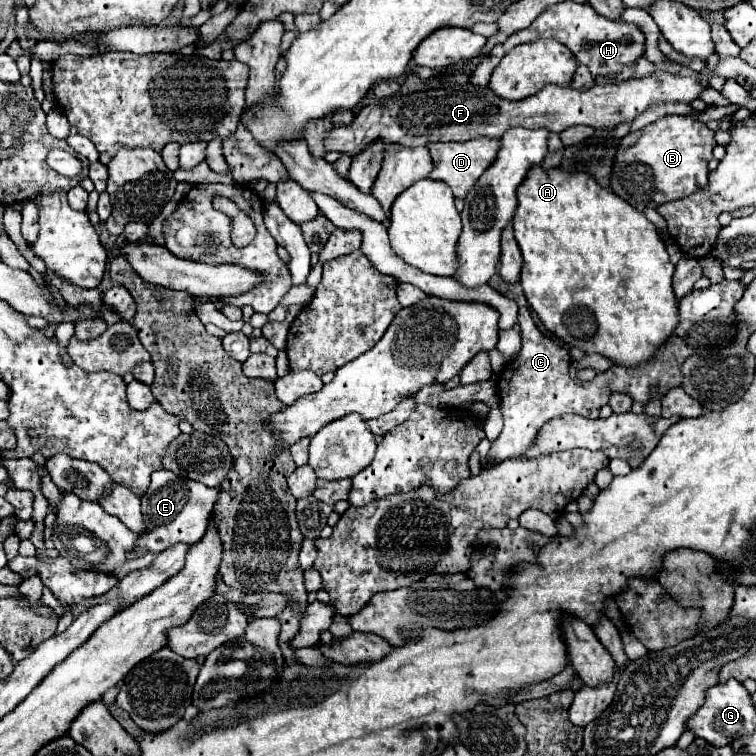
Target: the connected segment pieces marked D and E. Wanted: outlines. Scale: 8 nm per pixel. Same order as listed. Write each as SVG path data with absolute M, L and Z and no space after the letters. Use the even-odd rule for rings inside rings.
M474 138L468 142L446 142L446 144L428 144L434 170L430 172L430 178L446 182L456 198L464 198L470 188L476 184L476 180L482 176L482 172L494 162L500 148L500 140L496 138Z
M168 470L154 472L152 484L146 496L142 496L142 516L146 520L146 532L138 536L138 548L134 548L134 552L138 552L138 556L142 556L144 552L158 554L166 548L172 548L178 542L190 546L196 544L206 534L208 516L216 504L216 498L218 488L208 488L200 482L180 478Z

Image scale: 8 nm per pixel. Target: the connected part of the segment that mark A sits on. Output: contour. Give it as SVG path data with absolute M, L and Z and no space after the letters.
M534 166L524 184L518 186L516 196L518 208L512 226L524 256L520 284L542 324L560 340L578 346L586 354L604 354L620 366L648 362L678 324L676 296L672 292L674 266L656 226L644 212L626 204L610 188L602 188L588 172L562 172L562 168L544 170L542 166Z

